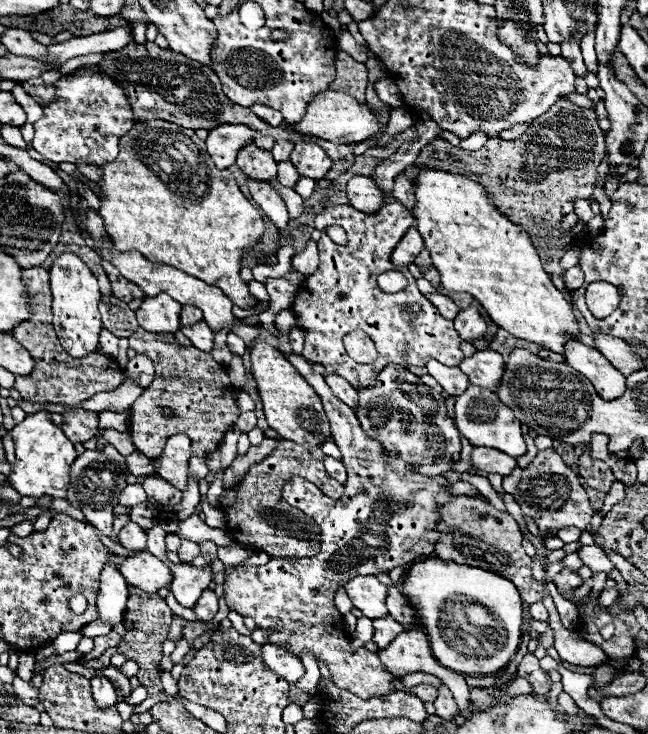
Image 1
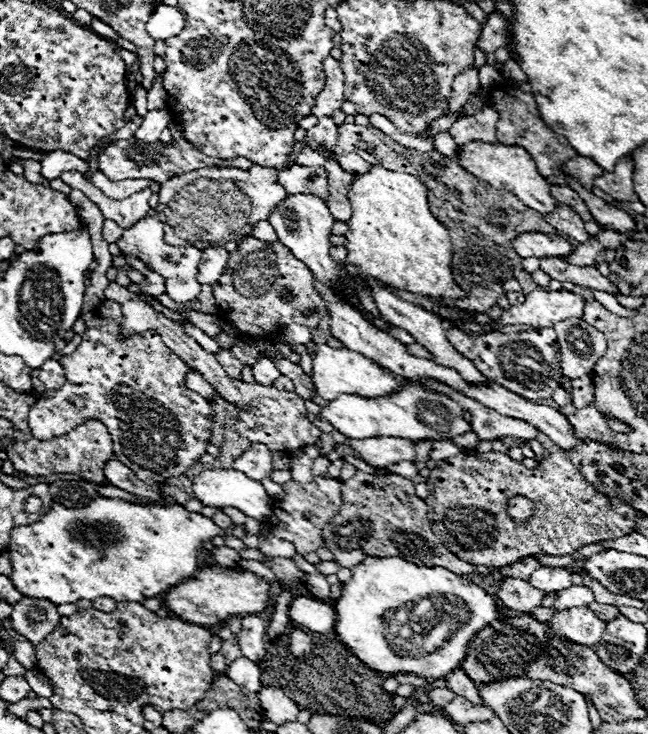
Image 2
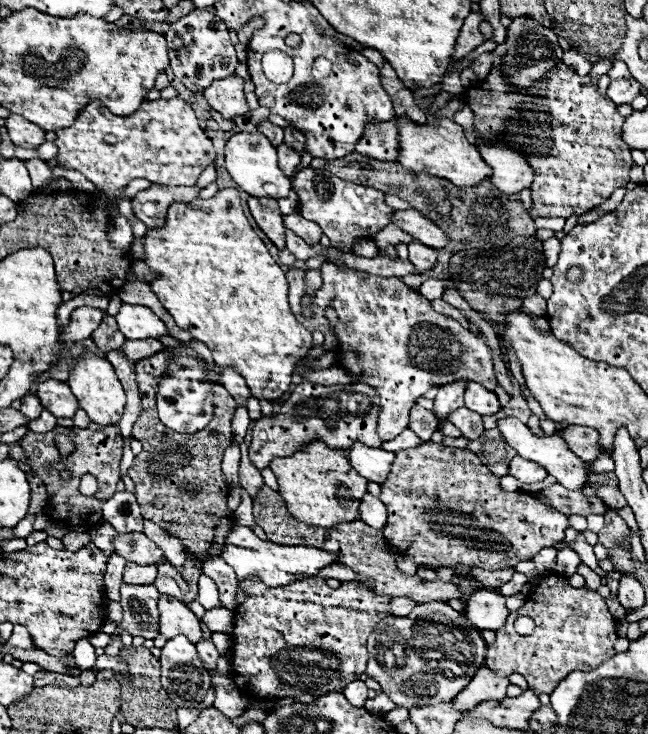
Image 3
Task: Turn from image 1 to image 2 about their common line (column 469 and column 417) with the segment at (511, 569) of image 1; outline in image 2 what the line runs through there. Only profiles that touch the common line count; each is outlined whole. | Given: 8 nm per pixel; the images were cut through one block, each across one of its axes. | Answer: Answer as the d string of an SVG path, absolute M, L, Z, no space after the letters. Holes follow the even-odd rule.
M356 472L340 486L342 506L340 512L324 526L322 540L334 556L334 562L352 568L366 556L398 556L418 566L442 566L456 574L480 572L488 574L484 566L472 566L454 556L432 532L428 522L428 508L422 498L416 496L414 484L398 474L372 476Z

